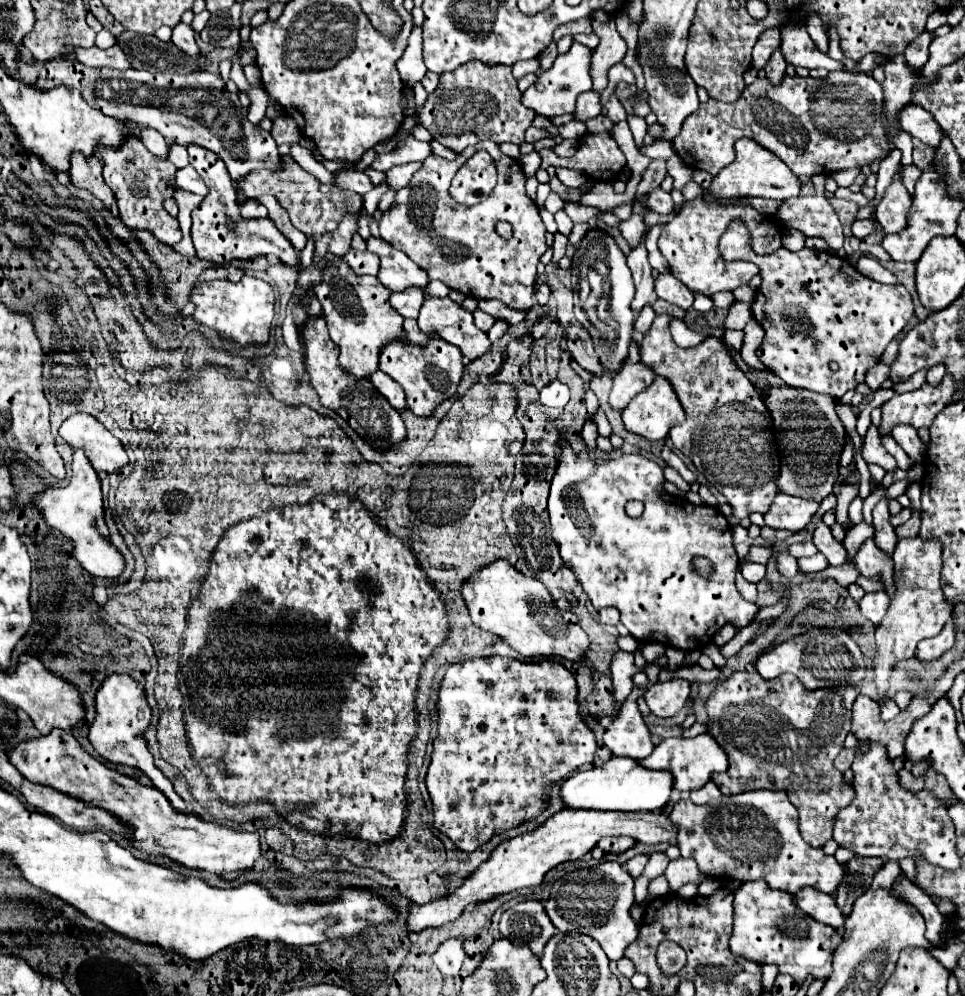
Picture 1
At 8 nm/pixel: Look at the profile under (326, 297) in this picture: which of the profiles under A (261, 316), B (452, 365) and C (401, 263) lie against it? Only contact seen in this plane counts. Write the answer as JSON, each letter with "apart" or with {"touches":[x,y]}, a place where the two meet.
{"A":"apart","B":{"touches":[384,345]},"C":{"touches":[383,283]}}

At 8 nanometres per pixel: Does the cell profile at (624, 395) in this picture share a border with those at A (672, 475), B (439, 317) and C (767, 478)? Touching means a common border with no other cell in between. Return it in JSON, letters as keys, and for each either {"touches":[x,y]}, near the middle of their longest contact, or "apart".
{"A":"apart","B":"apart","C":{"touches":[649,366]}}

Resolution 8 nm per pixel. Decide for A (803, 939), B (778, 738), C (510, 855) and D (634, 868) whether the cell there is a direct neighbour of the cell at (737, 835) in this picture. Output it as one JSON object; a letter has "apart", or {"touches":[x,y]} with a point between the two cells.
{"A":{"touches":[769,885]},"B":{"touches":[790,803]},"C":{"touches":[675,826]},"D":"apart"}

